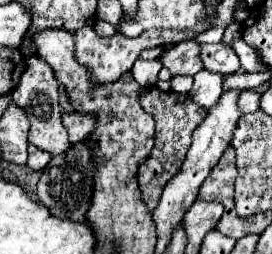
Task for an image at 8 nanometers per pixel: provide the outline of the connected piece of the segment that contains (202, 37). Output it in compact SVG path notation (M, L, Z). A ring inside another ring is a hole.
M216 26L210 30L199 34L194 37L194 40L198 40L199 43L219 43L224 35L225 28L221 26Z

